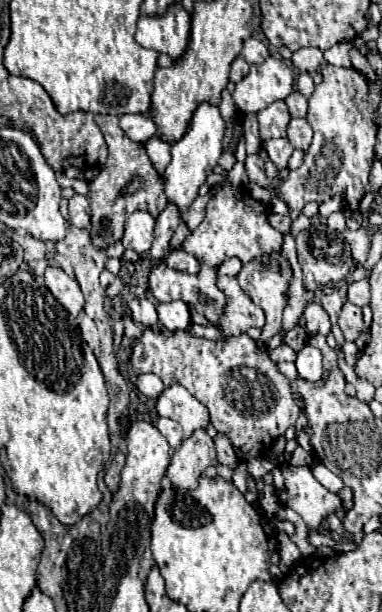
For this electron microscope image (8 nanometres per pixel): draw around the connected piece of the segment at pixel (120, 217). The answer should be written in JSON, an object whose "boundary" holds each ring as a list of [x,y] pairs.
{"boundary":[[[95,115],[105,141],[109,145],[109,157],[99,175],[89,181],[89,203],[91,203],[91,243],[97,249],[107,249],[109,245],[121,241],[127,217],[133,211],[147,211],[157,217],[167,207],[167,197],[163,191],[163,179],[155,171],[151,159],[147,157],[145,145],[131,141],[119,127],[119,117]]]}

